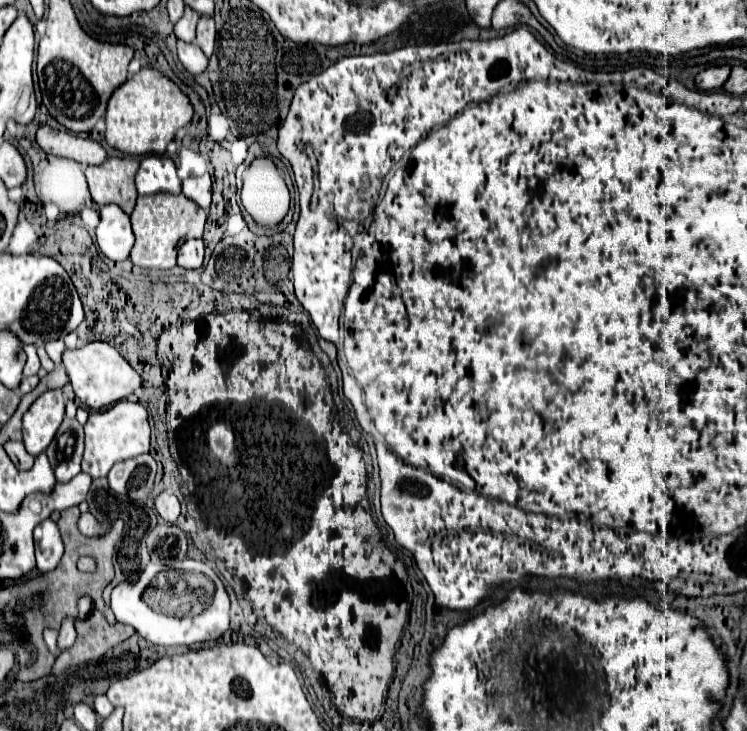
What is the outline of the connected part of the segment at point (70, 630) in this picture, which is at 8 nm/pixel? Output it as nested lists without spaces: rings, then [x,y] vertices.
[[[66,618],[62,622],[62,628],[60,628],[60,636],[58,636],[58,646],[62,650],[68,650],[72,644],[76,642],[76,630],[74,630],[74,620],[72,618]]]

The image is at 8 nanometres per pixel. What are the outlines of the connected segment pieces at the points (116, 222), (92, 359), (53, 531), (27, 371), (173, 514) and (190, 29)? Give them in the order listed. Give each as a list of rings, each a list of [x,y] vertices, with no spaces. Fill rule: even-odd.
[[[102,206],[102,218],[96,228],[96,242],[100,252],[114,262],[122,262],[130,256],[134,234],[130,228],[130,216],[124,214],[120,206]]]
[[[96,340],[96,342],[88,342],[76,350],[64,350],[62,366],[66,368],[74,394],[82,400],[82,404],[86,404],[92,410],[106,408],[106,406],[114,404],[116,400],[122,400],[122,398],[138,392],[142,386],[140,376],[120,356],[120,352],[116,348],[112,348],[108,342]]]
[[[50,518],[40,522],[34,528],[34,542],[36,542],[36,568],[38,572],[50,572],[58,566],[60,558],[62,558],[62,538],[60,532],[56,528],[56,522],[52,522]]]
[[[26,344],[26,346],[24,346],[24,352],[26,352],[26,356],[28,356],[26,368],[24,368],[24,376],[34,376],[34,374],[38,374],[38,370],[40,370],[40,358],[38,358],[38,354],[36,354],[34,344]]]
[[[168,490],[156,496],[154,508],[156,508],[156,512],[158,512],[166,522],[170,522],[170,524],[174,524],[176,518],[180,516],[180,502],[178,502],[178,498],[176,498],[172,492],[168,492]]]
[[[186,8],[184,16],[174,24],[174,34],[178,40],[182,42],[194,42],[196,38],[196,24],[198,24],[198,14],[192,12],[190,8]]]

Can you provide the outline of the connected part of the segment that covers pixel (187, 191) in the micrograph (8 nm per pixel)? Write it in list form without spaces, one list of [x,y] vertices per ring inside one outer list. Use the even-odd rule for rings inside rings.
[[[208,174],[196,178],[186,178],[182,180],[182,194],[190,200],[194,200],[196,204],[200,204],[204,210],[210,208],[210,198],[212,198],[212,180]]]

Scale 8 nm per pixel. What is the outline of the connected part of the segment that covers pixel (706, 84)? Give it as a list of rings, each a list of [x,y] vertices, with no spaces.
[[[712,66],[712,68],[706,68],[702,70],[694,84],[698,90],[716,90],[716,88],[722,88],[722,84],[728,80],[730,76],[730,66]]]

